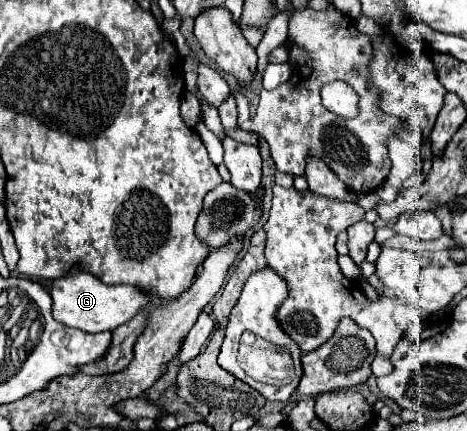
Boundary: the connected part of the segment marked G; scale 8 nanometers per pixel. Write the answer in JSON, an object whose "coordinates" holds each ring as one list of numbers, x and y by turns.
{"coordinates":[[71,272,67,278,59,278,53,282,51,288,53,296,53,318,69,328,77,328,89,334,105,332,105,330,115,330,117,326,129,322,135,318,139,312,143,312,153,296,141,288,129,286,129,284,117,284,117,286,107,286,99,278,87,272]]}

